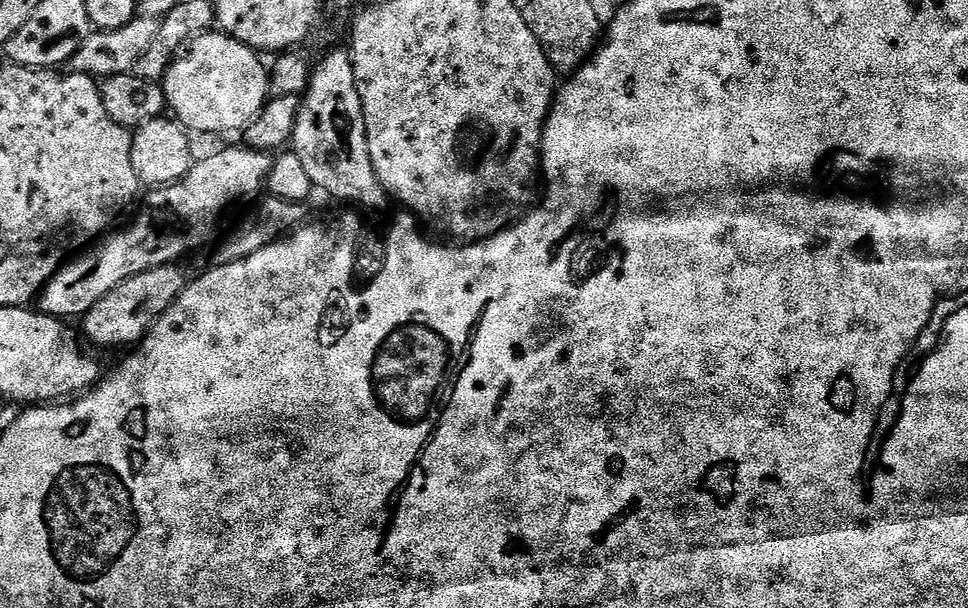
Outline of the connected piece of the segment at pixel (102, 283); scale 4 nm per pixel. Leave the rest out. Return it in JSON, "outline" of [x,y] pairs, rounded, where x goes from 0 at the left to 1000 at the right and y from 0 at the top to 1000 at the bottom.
{"outline":[[[231,243],[212,263],[204,262],[198,278],[182,301],[158,308],[149,342],[153,355],[134,363],[121,382],[113,380],[102,398],[71,426],[41,484],[40,512],[59,523],[86,523],[97,497],[105,497],[105,490],[110,490],[118,470],[126,470],[130,457],[189,429],[189,421],[213,406],[219,393],[224,393],[223,367],[230,359],[231,347],[247,322],[260,322],[274,308],[281,266],[278,252],[262,243]]]}

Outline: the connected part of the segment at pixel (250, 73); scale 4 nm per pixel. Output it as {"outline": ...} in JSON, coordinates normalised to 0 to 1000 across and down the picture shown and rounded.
{"outline":[[[230,49],[204,59],[175,104],[167,127],[173,176],[199,219],[251,219],[279,163],[279,118],[269,92],[265,81]]]}

